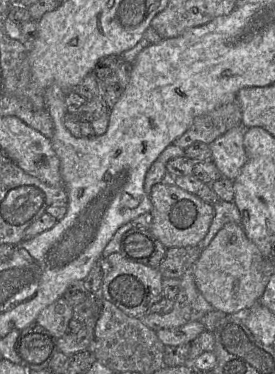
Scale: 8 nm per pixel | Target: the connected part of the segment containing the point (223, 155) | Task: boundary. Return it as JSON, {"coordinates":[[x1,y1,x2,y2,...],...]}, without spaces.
{"coordinates":[[233,127,209,144,211,160,223,177,234,180,247,162,244,134,248,128]]}

